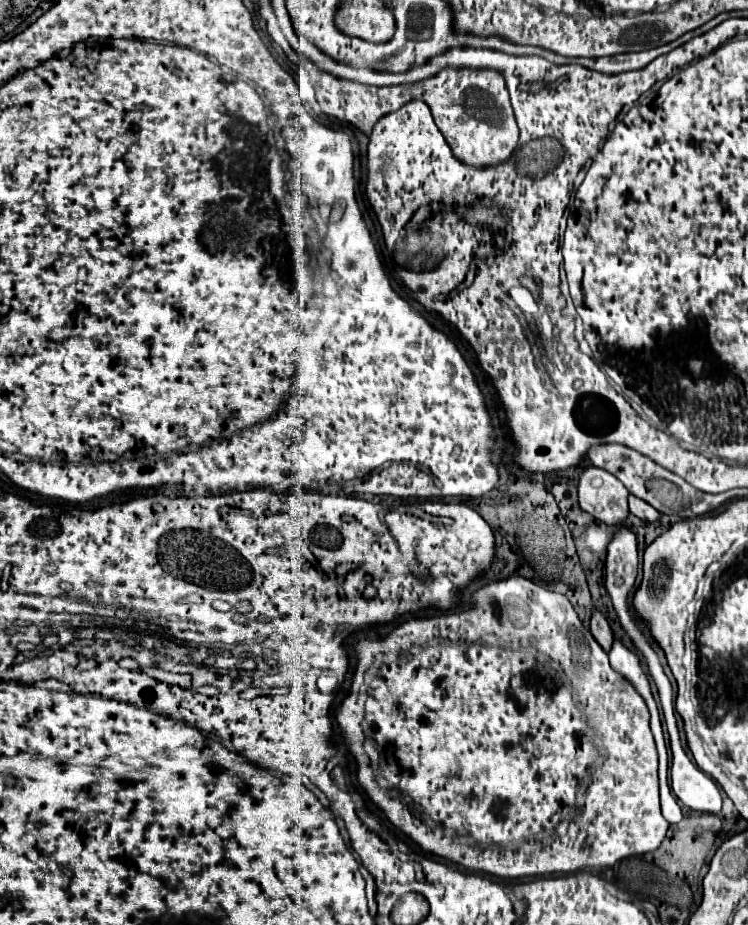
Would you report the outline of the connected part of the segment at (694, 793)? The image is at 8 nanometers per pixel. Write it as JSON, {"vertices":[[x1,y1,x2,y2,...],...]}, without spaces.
{"vertices":[[670,771,672,791,690,809,700,813,718,813,722,807,722,797,716,781,700,771]]}

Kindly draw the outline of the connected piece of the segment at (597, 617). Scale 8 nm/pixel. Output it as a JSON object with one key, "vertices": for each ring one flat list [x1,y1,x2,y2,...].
{"vertices":[[594,609,592,617,590,617,590,631,592,631,594,639,600,643,600,647,604,651,608,651,612,645,612,629,610,629,606,617,598,609]]}

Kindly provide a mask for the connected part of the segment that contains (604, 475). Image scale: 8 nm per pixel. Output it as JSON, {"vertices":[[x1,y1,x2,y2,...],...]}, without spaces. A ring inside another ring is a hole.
{"vertices":[[594,465,584,467,578,481,580,509,602,523,622,523,628,515,628,489,608,471]]}

